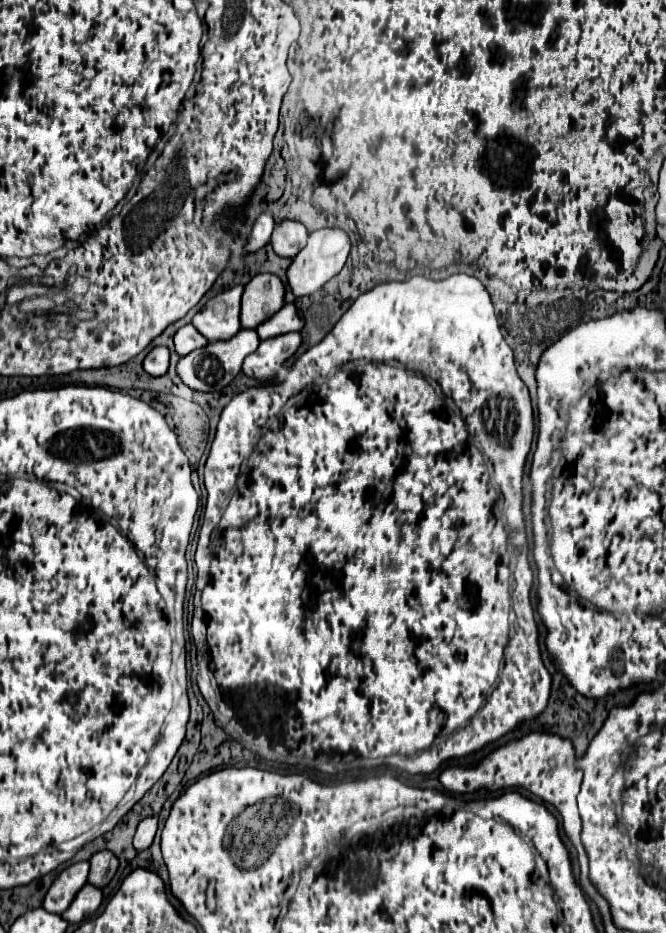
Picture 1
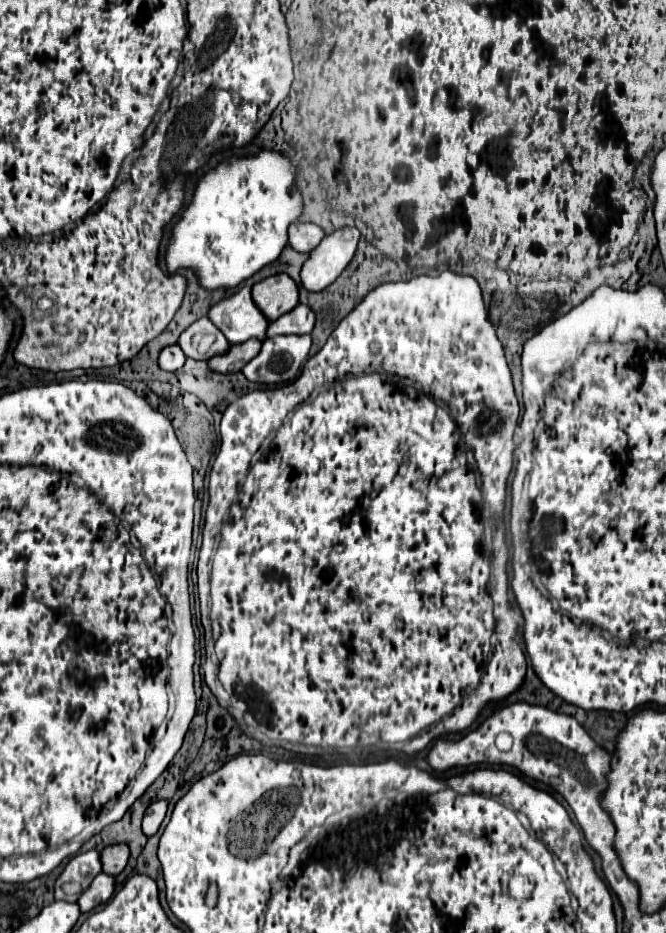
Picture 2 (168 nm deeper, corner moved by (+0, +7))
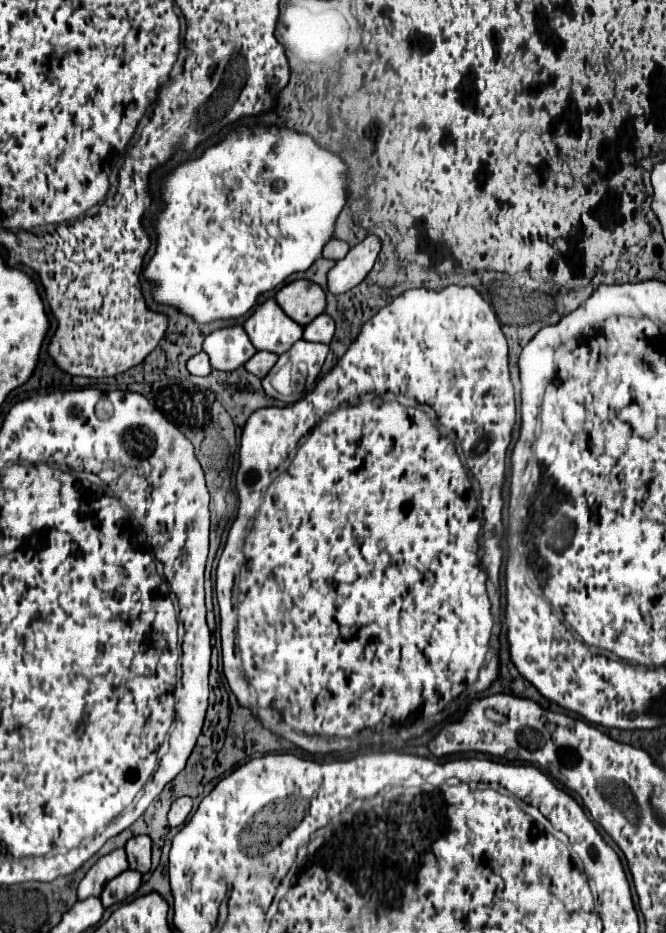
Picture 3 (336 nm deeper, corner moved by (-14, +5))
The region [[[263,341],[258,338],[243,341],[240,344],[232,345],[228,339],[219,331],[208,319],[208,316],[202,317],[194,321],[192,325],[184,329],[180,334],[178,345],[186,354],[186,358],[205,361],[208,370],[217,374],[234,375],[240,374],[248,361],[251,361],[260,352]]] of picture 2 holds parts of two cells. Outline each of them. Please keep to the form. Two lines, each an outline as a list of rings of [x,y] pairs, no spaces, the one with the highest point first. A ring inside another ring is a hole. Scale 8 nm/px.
[[[208,316],[194,321],[184,329],[177,343],[186,354],[186,358],[206,361],[214,355],[227,352],[228,339],[208,319]]]
[[[252,338],[240,344],[231,344],[227,352],[210,357],[205,364],[208,370],[217,374],[240,374],[246,363],[258,355],[262,342],[258,338]]]

